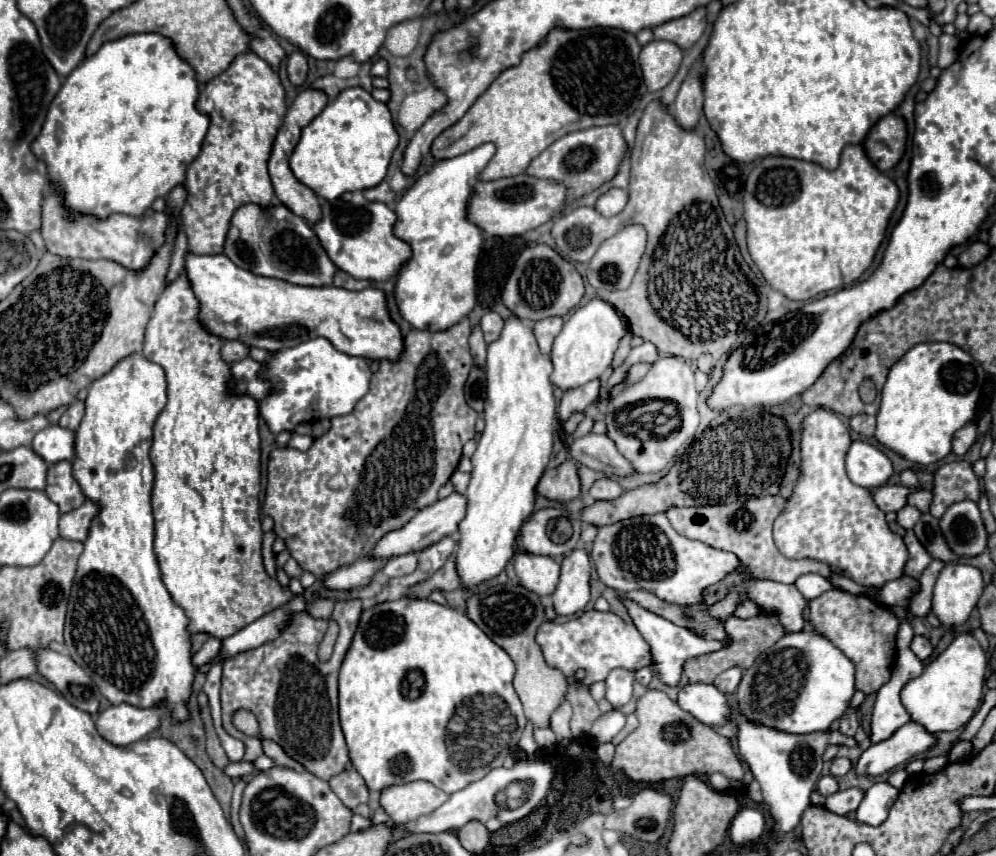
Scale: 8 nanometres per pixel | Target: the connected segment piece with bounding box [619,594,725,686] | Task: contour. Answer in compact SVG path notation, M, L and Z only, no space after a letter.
M619 594L619 600L625 604L625 608L627 608L631 620L633 620L633 624L637 626L637 630L641 632L641 636L643 636L643 638L649 642L649 646L651 646L651 656L653 656L651 668L657 670L659 676L661 676L661 680L663 680L665 684L669 684L669 686L679 684L681 668L683 668L685 660L689 660L691 656L699 656L699 654L703 654L703 652L719 650L719 648L723 648L723 644L725 644L725 642L721 642L721 640L703 640L703 638L695 636L693 632L687 632L687 628L679 628L679 626L675 626L673 622L669 622L669 620L665 620L665 618L661 618L661 616L657 616L657 614L645 610L645 608L641 608L635 600L627 598L625 594Z

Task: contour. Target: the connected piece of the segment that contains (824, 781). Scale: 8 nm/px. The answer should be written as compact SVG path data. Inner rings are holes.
M821 776L819 784L817 784L817 792L821 792L823 796L829 796L829 794L835 794L837 790L839 790L839 786L835 780L829 780L829 776Z

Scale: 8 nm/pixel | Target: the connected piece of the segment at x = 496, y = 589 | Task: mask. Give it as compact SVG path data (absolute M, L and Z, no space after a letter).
M495 584L491 588L485 588L479 594L469 596L467 616L513 658L517 666L513 688L521 698L525 716L535 726L549 726L551 712L565 700L563 696L567 690L567 680L559 668L547 664L539 644L535 642L537 630L545 620L545 612L539 596L519 584Z

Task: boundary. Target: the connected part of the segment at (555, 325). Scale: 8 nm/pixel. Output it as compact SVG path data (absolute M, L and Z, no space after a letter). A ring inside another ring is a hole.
M559 316L543 318L543 320L535 322L533 332L535 332L535 336L537 336L537 342L539 342L539 348L541 348L543 354L549 354L549 352L551 352L553 340L555 340L555 336L561 332L561 328L563 328L563 318L559 318Z

